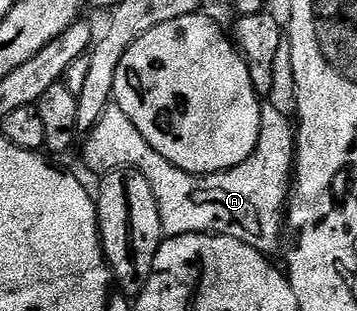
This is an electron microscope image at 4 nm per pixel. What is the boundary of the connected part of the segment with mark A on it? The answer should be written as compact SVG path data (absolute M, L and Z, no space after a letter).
M111 103L100 119L85 134L86 146L82 149L82 161L97 175L105 175L114 169L135 169L152 187L152 195L156 195L156 203L160 211L160 223L162 232L166 237L179 237L189 233L219 233L232 239L240 239L240 243L248 243L256 251L267 255L274 255L274 252L281 250L284 245L284 222L292 188L294 176L294 155L296 152L296 125L293 120L286 118L282 109L277 109L269 103L262 106L262 126L260 127L260 139L256 143L256 151L231 169L225 169L222 173L207 173L199 175L180 171L164 155L157 153L136 131L136 123L120 111L120 107Z

